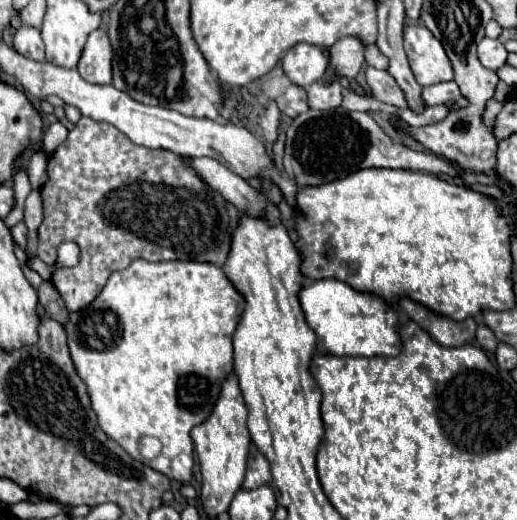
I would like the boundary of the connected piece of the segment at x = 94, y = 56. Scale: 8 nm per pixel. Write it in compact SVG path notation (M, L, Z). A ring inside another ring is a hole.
M95 29L85 45L77 71L89 83L109 85L111 83L111 43L103 29Z

